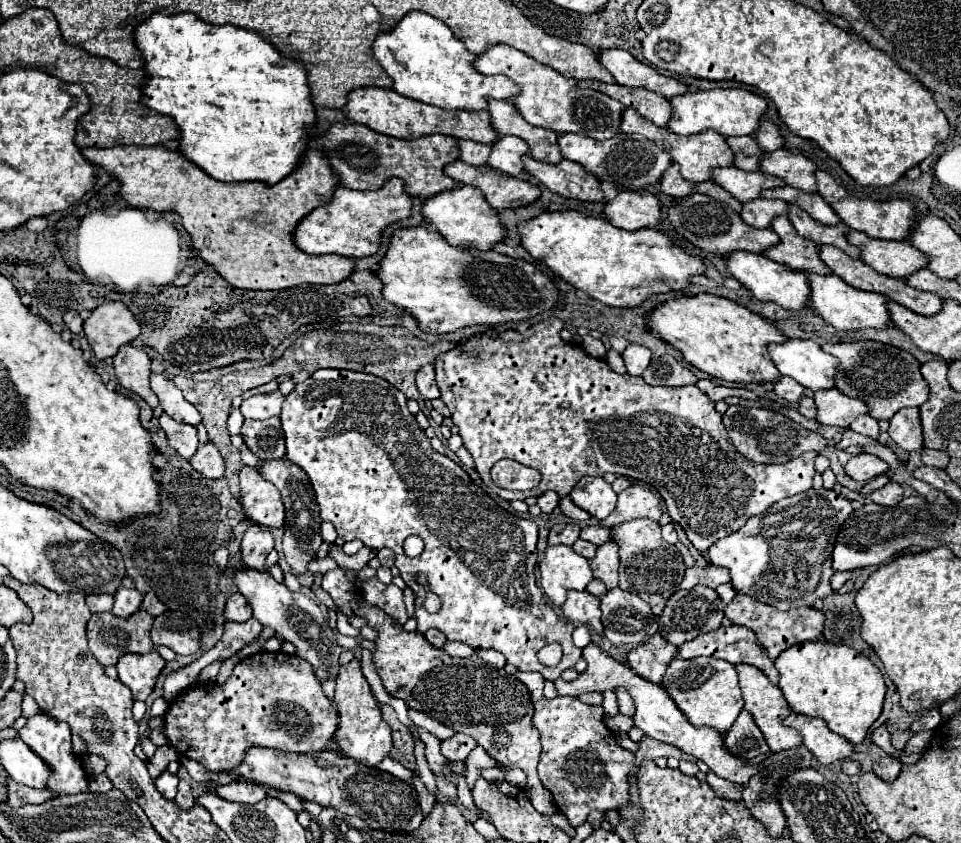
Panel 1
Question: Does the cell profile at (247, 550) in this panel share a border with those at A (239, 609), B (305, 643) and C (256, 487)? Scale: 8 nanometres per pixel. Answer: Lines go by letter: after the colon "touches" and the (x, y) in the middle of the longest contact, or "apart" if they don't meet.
A: apart
B: touches (254, 569)
C: touches (260, 524)

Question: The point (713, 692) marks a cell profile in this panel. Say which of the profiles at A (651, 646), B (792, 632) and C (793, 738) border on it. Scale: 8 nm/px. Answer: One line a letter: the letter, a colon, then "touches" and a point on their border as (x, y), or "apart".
A: touches (665, 669)
B: apart
C: touches (739, 687)

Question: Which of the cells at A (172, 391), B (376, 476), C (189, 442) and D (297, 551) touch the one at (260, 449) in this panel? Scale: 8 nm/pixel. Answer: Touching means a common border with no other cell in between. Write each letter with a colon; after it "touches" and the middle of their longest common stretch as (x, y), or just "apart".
A: apart
B: touches (283, 436)
C: apart
D: touches (273, 459)

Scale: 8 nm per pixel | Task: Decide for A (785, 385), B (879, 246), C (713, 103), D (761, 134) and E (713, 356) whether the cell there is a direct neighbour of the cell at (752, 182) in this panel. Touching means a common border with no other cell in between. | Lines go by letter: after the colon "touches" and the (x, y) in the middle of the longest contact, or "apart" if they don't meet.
A: apart
B: apart
C: apart
D: apart
E: apart

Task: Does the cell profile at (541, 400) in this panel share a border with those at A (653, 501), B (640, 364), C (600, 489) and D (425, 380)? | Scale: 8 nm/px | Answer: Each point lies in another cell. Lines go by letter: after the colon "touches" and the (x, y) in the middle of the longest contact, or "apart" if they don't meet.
A: touches (658, 493)
B: touches (633, 375)
C: touches (582, 477)
D: touches (435, 380)

